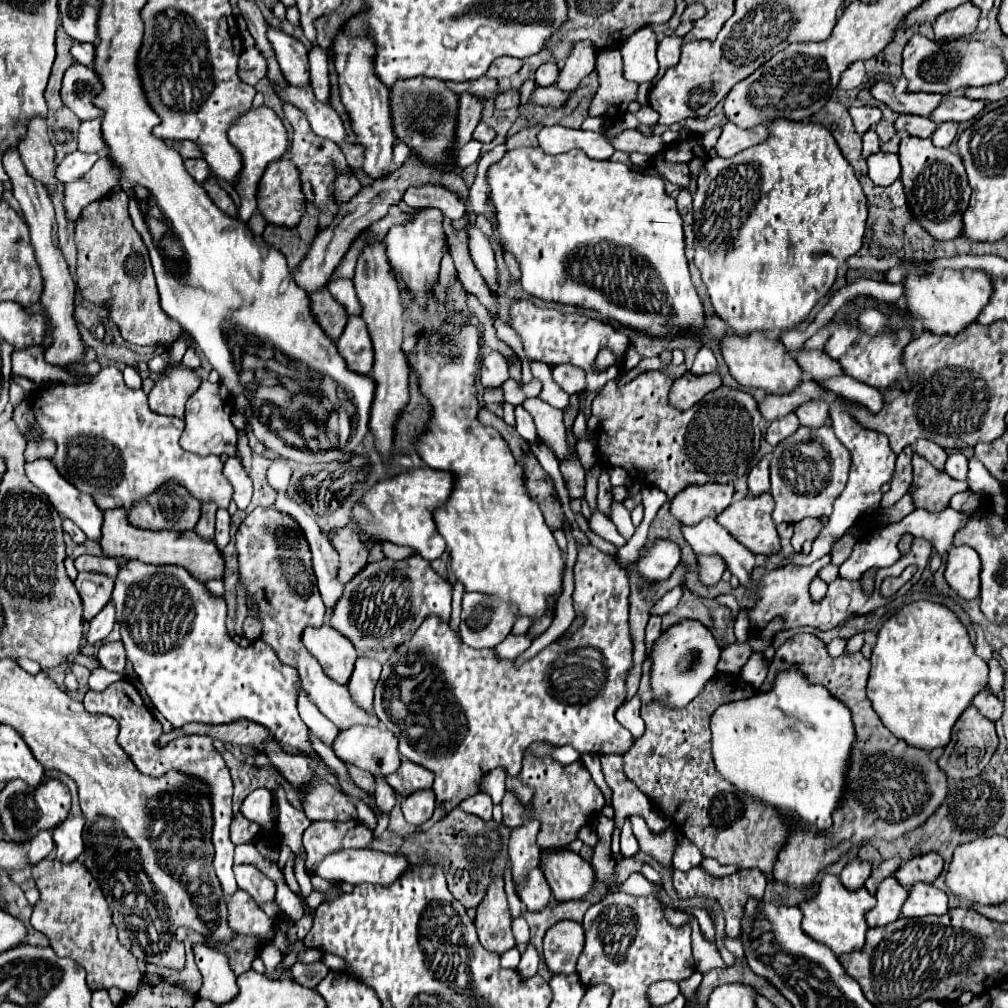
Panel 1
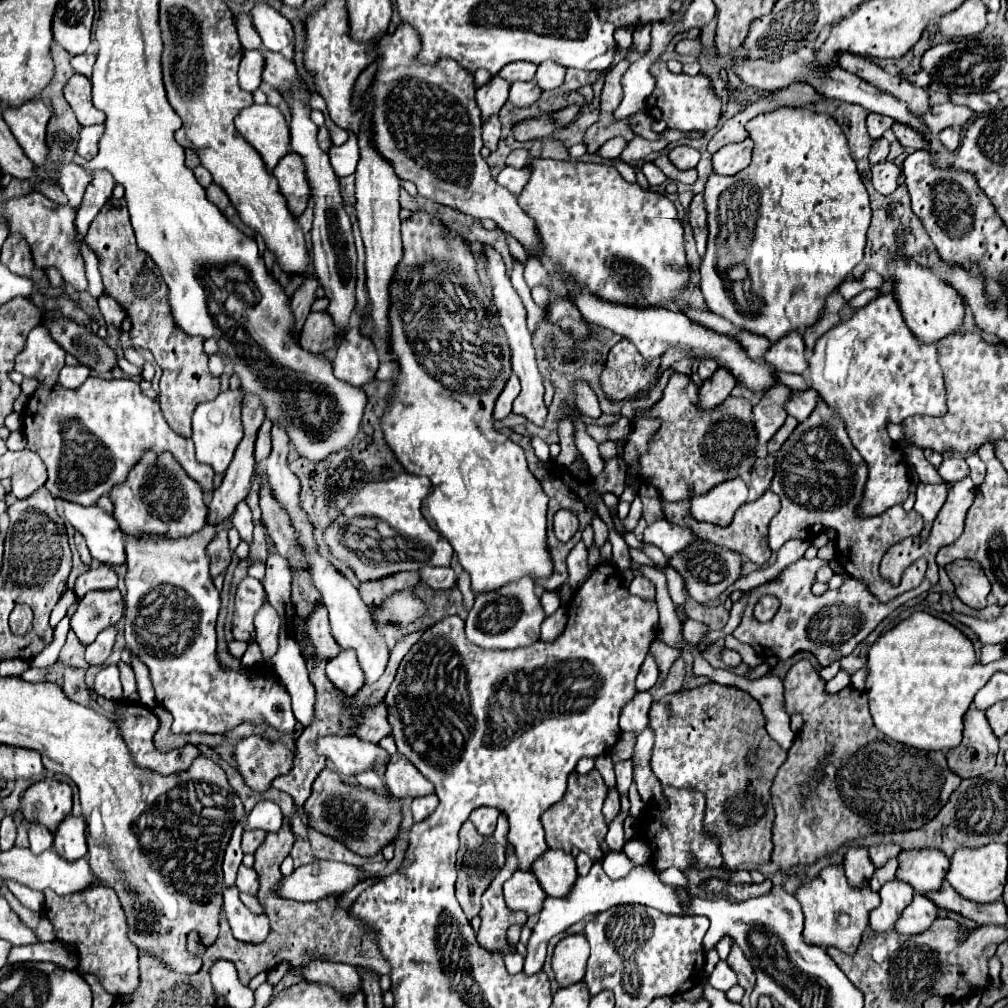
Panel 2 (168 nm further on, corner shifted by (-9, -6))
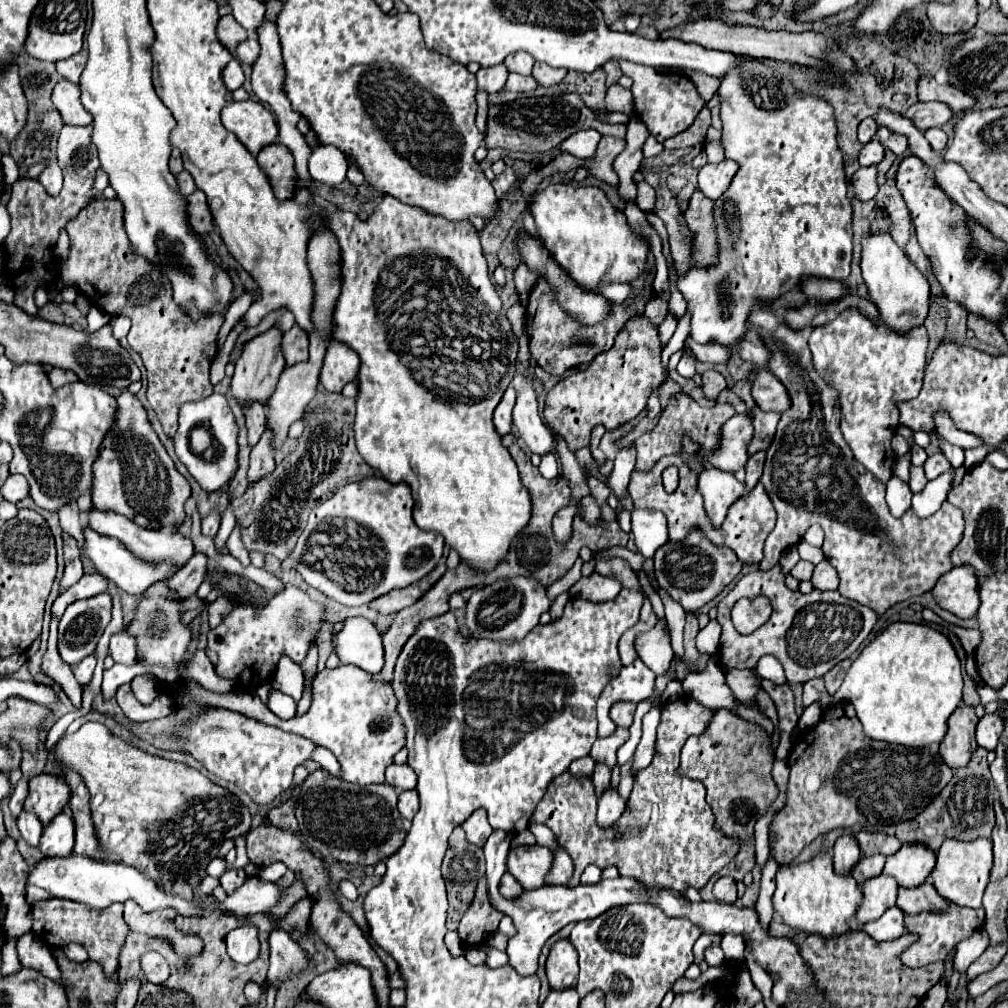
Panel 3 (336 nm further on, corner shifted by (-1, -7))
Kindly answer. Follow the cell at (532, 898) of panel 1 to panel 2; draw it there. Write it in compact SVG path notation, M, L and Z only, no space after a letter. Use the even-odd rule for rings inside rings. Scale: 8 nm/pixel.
M516 870L504 884L504 898L510 910L524 910L528 916L536 916L542 910L546 892L532 872Z

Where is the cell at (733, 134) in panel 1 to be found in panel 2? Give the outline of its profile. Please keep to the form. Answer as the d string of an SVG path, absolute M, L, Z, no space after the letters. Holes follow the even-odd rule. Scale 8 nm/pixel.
M750 138L736 142L736 144L726 144L722 146L714 156L712 156L712 168L718 174L736 174L744 170L750 164L750 154L752 154L754 142Z

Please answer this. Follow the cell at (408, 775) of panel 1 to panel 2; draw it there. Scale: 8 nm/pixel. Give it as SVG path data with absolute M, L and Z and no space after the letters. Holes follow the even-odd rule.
M406 758L390 762L390 768L386 768L386 786L394 798L416 798L434 792L434 784L430 784L430 780L426 780Z

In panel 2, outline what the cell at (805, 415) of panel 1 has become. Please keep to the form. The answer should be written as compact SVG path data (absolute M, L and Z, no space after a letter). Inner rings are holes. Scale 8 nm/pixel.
M810 388L810 390L806 390L806 392L794 394L792 400L790 400L790 404L786 404L786 412L788 412L790 416L794 416L796 420L804 422L804 420L808 420L808 416L812 414L812 410L816 410L818 402L820 402L818 392L814 392L814 390Z

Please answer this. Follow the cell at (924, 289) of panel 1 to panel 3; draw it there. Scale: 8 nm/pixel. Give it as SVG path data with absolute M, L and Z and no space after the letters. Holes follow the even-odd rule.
M876 233L862 237L862 259L860 269L864 283L868 287L870 301L878 307L880 319L894 331L908 333L910 329L924 323L930 309L930 287L926 277L914 267L914 263L904 255L904 249L896 245L890 233Z

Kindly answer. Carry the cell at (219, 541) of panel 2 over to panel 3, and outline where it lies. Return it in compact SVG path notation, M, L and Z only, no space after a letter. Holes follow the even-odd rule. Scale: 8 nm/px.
M196 553L174 577L168 579L168 589L176 593L176 599L186 599L196 593L196 589L206 577L206 565L208 565L208 557Z

